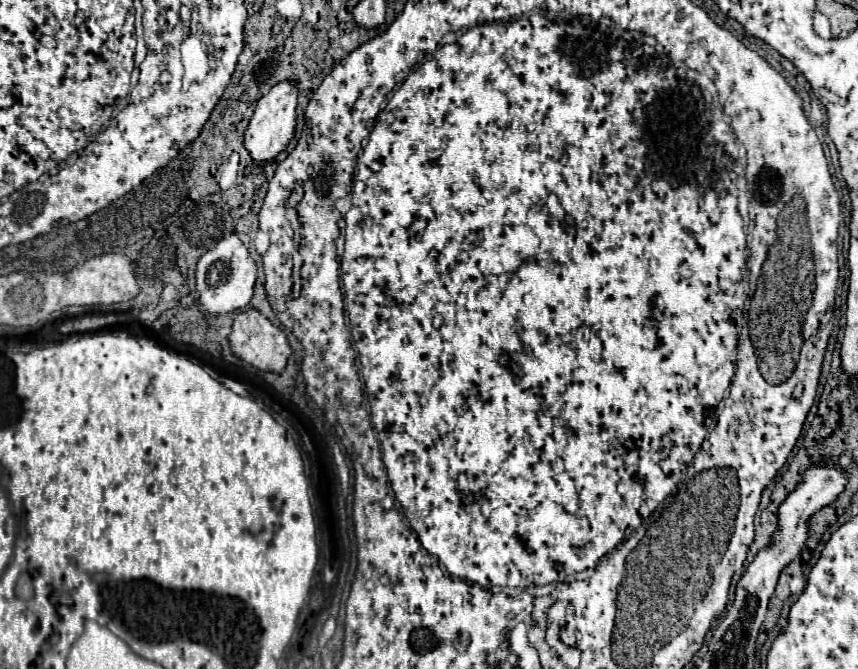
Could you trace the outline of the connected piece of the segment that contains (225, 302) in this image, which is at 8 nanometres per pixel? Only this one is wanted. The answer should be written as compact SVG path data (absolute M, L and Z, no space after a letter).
M231 233L225 239L221 239L197 263L195 281L197 281L201 311L209 317L217 317L217 315L225 315L225 313L243 309L253 297L253 285L257 279L255 271L257 271L255 261L249 255L247 245L239 239L237 233Z

